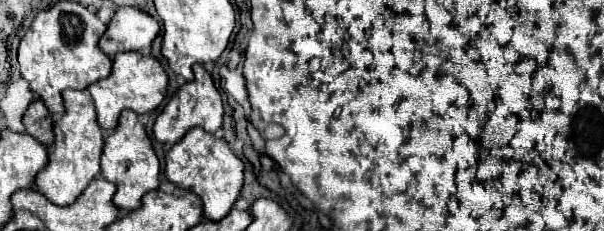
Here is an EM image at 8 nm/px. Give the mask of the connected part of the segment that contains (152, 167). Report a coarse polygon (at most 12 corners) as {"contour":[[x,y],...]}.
{"contour":[[134,111],[106,135],[102,177],[136,209],[160,185],[160,161]]}

